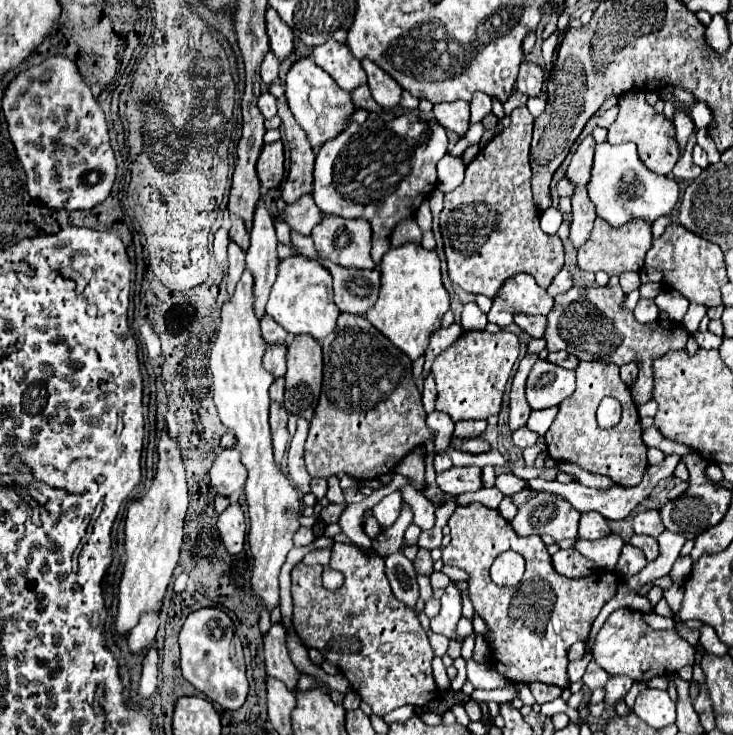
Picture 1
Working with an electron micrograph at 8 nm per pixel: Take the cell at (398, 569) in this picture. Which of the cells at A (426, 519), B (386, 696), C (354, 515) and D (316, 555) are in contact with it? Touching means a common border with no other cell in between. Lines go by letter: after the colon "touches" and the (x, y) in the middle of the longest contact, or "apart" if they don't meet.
A: apart
B: touches (392, 590)
C: apart
D: apart

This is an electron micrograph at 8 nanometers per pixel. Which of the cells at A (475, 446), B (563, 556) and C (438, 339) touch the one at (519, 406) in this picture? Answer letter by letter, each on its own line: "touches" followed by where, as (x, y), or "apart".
A: apart
B: apart
C: apart

